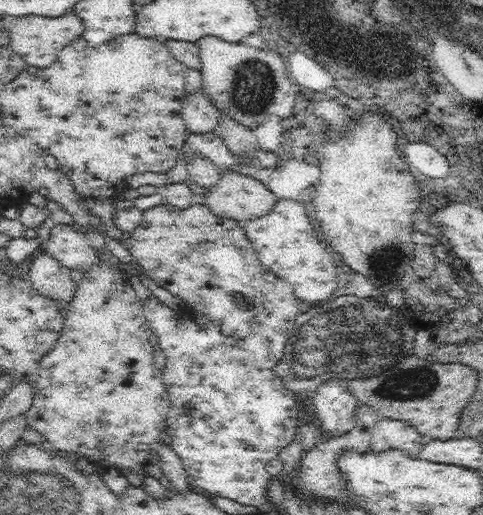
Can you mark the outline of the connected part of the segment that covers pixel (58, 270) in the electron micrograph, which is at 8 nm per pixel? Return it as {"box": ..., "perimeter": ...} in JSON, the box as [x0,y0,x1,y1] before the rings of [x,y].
{"box":[29,253,77,307],"perimeter":[[[41,253],[29,266],[29,282],[47,298],[53,298],[62,307],[73,298],[77,282],[71,280],[70,269],[55,260],[50,254]]]}

